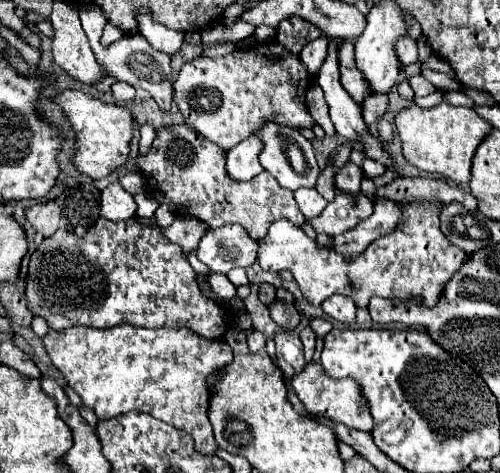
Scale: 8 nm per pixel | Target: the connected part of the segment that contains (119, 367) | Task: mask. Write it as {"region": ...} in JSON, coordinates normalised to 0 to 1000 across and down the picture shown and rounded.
{"region":[[[260,685],[212,698],[144,689],[100,702],[84,723],[136,816],[148,820],[164,854],[184,863],[196,884],[216,888],[260,867],[292,871],[376,913],[396,956],[428,960],[436,951],[424,896],[412,879],[420,837],[412,795],[464,765],[464,740],[454,725],[400,715],[374,693],[296,698]]]}

